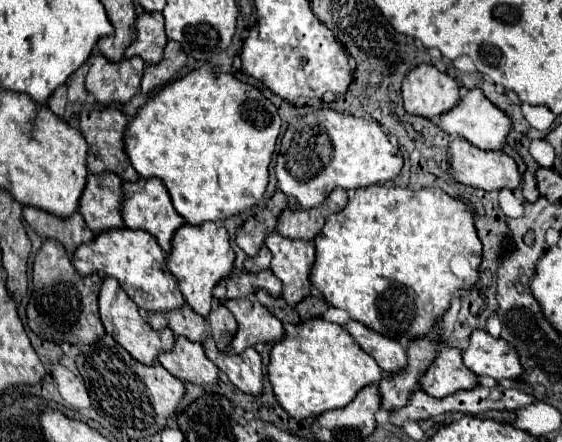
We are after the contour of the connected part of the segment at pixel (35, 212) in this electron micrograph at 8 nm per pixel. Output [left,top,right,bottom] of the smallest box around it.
[23,206,93,254]

